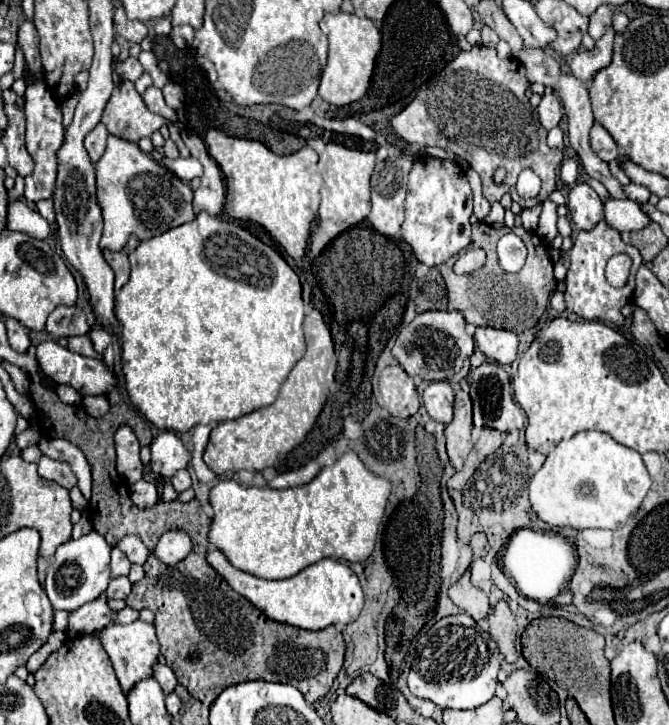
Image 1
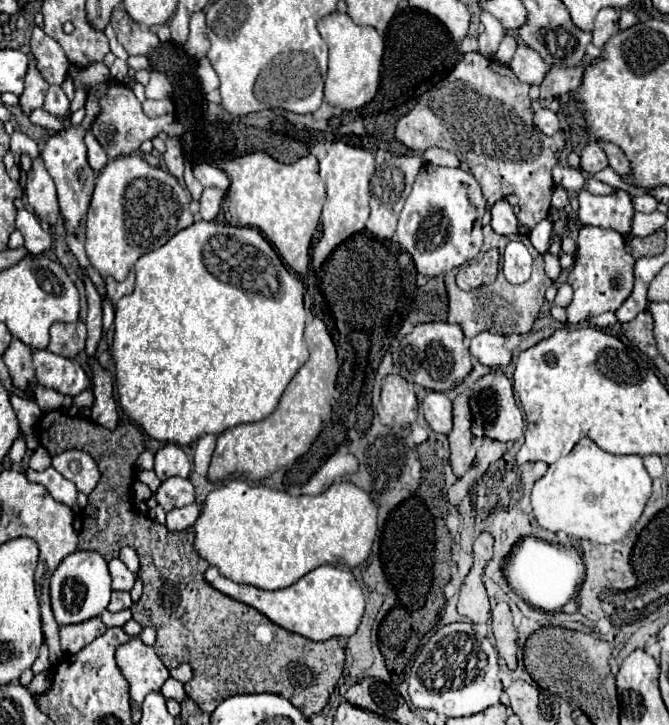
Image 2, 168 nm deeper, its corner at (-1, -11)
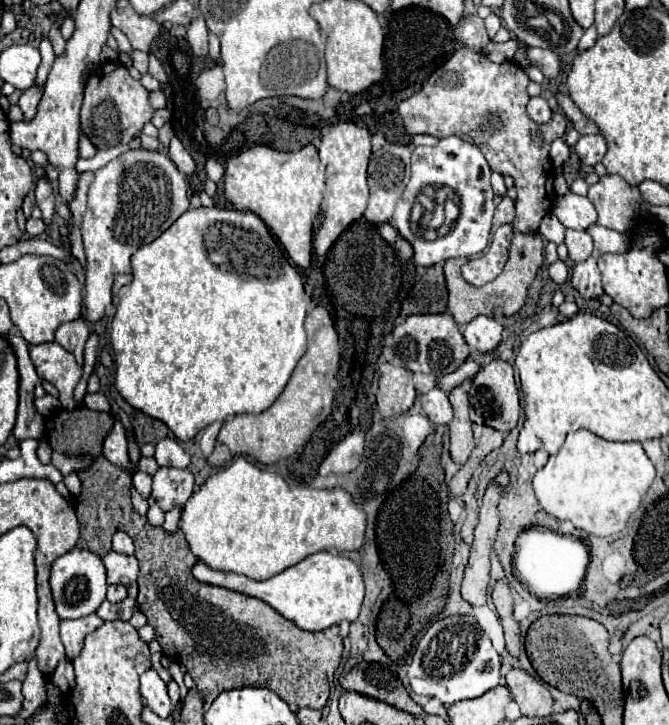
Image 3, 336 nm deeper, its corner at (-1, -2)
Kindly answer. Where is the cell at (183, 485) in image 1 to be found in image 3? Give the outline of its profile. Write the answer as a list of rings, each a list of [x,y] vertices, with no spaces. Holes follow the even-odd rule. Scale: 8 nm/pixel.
[[[159,467],[153,475],[153,499],[163,511],[181,507],[193,493],[193,473],[189,469]]]

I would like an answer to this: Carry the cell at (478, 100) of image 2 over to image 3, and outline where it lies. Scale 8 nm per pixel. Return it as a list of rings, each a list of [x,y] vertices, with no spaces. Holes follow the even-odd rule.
[[[467,47],[457,49],[451,59],[433,71],[425,87],[399,103],[399,115],[407,133],[427,133],[433,137],[457,135],[465,137],[481,147],[493,171],[511,175],[517,189],[517,215],[509,225],[503,225],[493,233],[489,249],[479,259],[469,259],[461,273],[471,285],[485,285],[493,281],[505,267],[509,257],[509,243],[515,233],[535,235],[541,219],[551,211],[555,197],[553,191],[553,165],[549,161],[549,147],[557,137],[567,131],[567,119],[555,113],[547,123],[539,125],[525,113],[527,103],[527,73],[513,61],[501,65],[487,59],[483,53],[475,53]]]

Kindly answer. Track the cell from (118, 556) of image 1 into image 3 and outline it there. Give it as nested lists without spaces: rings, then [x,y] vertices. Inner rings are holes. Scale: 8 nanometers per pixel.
[[[109,551],[103,557],[103,565],[107,569],[107,583],[121,583],[129,587],[131,583],[137,581],[137,559],[135,555],[123,555],[117,551]]]

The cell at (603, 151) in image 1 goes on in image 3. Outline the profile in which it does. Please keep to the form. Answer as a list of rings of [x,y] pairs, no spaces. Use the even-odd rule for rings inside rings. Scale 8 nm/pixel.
[[[581,135],[579,141],[573,145],[573,149],[581,159],[581,165],[593,167],[603,159],[607,151],[607,143],[601,135]]]

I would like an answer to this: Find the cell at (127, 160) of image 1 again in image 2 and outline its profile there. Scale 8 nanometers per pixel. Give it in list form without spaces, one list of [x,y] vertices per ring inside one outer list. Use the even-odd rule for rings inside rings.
[[[129,154],[129,156],[119,156],[115,160],[109,160],[107,166],[97,176],[89,212],[87,212],[85,250],[87,250],[87,256],[93,264],[93,268],[97,268],[103,278],[113,276],[117,282],[123,282],[125,276],[129,274],[129,268],[143,254],[161,248],[177,232],[181,232],[193,224],[193,214],[189,210],[189,202],[191,202],[191,196],[187,194],[187,190],[183,186],[179,186],[177,178],[161,168],[149,166],[141,154]]]

